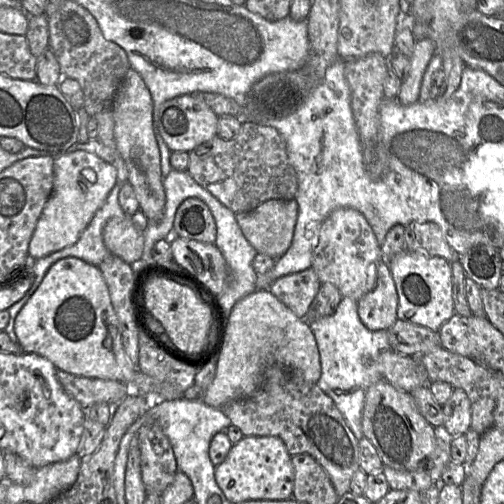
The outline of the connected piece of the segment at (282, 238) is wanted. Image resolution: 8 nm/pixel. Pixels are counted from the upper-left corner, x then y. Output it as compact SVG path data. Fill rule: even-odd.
M270 199L251 211L236 213L236 219L258 253L277 259L292 243L298 213L296 199Z

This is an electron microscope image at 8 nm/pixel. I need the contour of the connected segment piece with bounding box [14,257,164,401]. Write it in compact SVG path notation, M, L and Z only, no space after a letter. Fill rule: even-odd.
M76 257L55 262L16 316L14 331L21 351L48 359L58 370L80 377L120 381L129 387L130 393L143 394L152 401L164 400L156 385L160 383L144 375L127 358L107 284L95 265Z

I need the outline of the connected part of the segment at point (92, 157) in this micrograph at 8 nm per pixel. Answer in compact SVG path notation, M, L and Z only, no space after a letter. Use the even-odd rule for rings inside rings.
M77 150L55 155L52 193L29 242L29 256L37 260L76 243L116 182L116 167L96 154Z

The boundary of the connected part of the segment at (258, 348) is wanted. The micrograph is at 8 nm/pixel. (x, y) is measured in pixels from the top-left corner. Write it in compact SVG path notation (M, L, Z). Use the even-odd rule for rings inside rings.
M257 289L239 300L229 314L223 347L217 357L215 378L199 398L214 408L221 408L231 401L249 398L262 387L264 374L271 363L278 364L288 371L295 383L316 384L321 375L319 350L309 322L294 314L269 289Z

